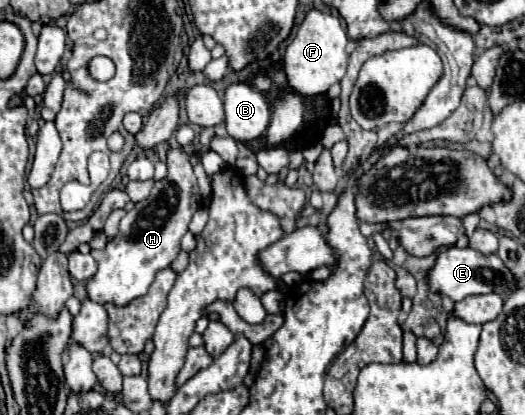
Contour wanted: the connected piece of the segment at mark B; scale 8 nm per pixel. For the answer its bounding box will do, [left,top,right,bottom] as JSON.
[225,83,271,141]

